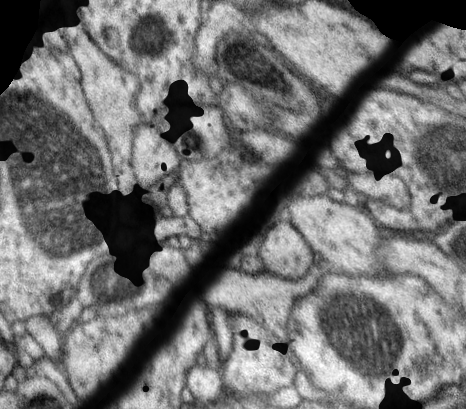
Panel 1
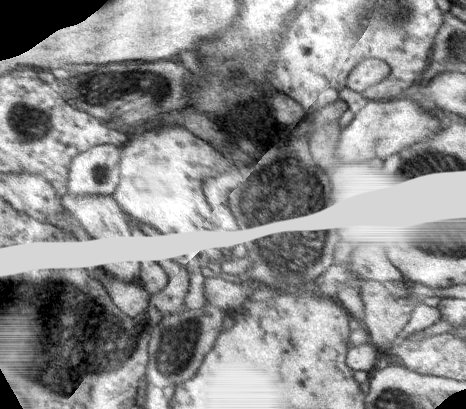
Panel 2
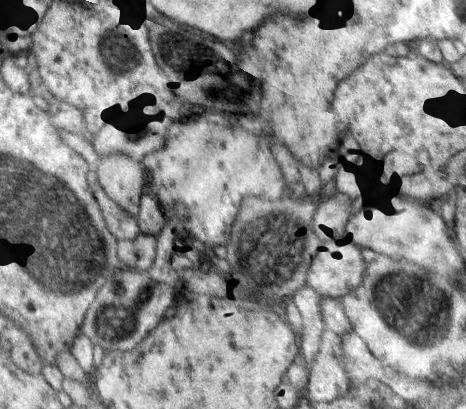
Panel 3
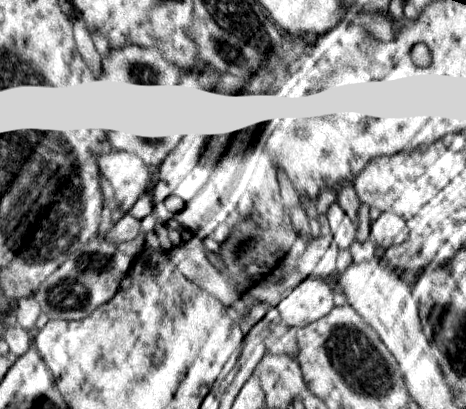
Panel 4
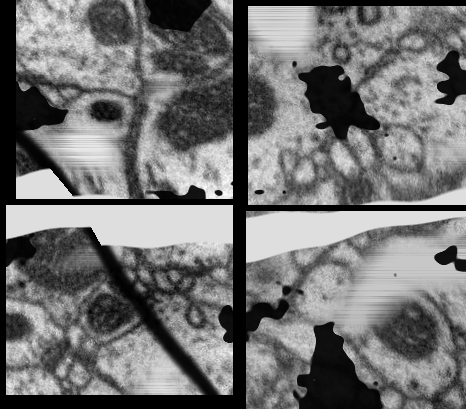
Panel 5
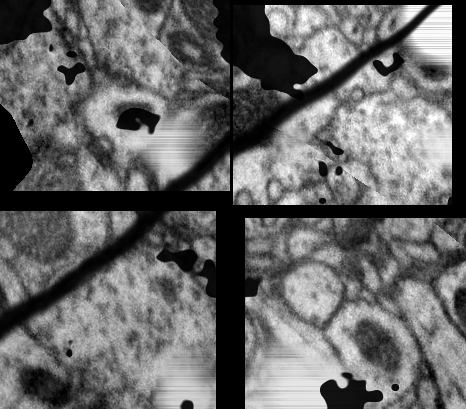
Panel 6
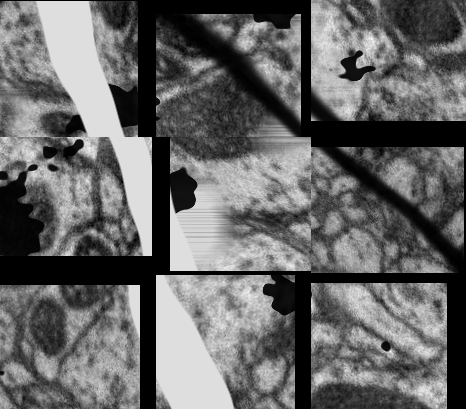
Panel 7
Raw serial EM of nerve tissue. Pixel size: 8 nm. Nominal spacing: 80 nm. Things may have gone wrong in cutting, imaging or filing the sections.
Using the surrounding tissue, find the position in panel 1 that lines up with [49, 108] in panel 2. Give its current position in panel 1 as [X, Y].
[183, 32]

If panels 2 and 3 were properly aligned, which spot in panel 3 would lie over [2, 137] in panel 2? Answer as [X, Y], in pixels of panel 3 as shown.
[83, 61]

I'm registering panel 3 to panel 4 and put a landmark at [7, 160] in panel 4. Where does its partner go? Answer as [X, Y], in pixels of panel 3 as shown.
[4, 217]

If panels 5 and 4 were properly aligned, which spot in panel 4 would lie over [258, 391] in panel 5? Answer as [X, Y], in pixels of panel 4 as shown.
[217, 373]

